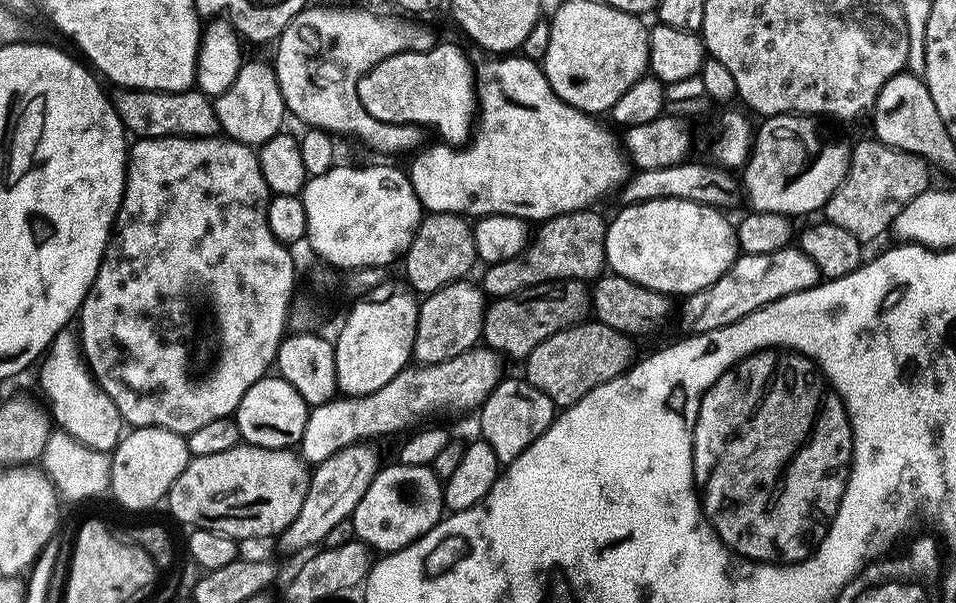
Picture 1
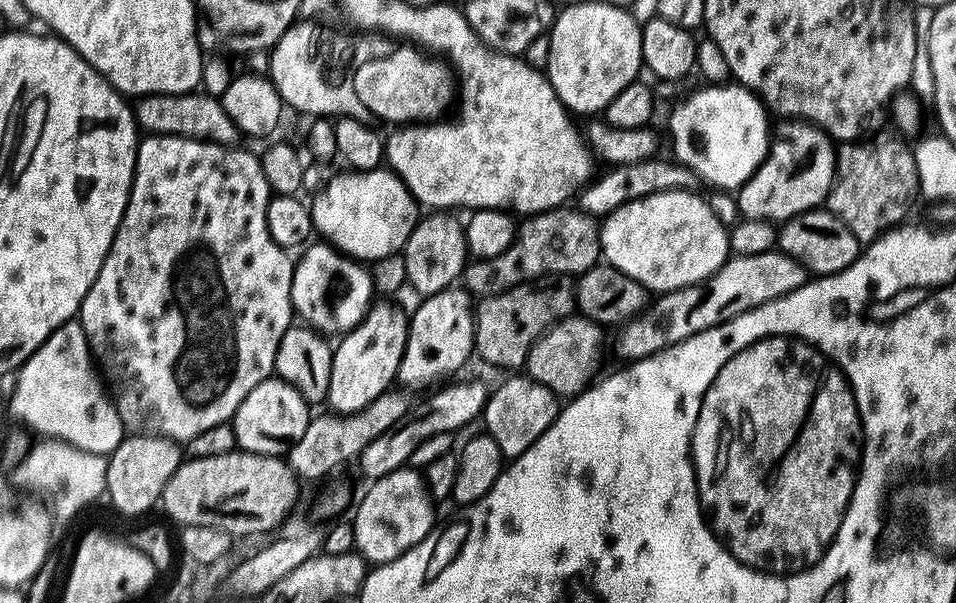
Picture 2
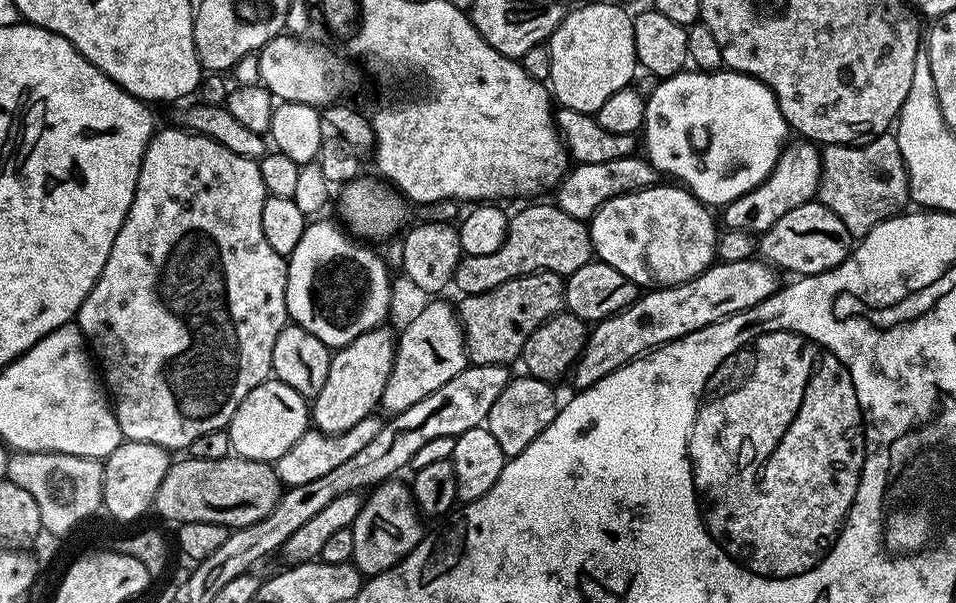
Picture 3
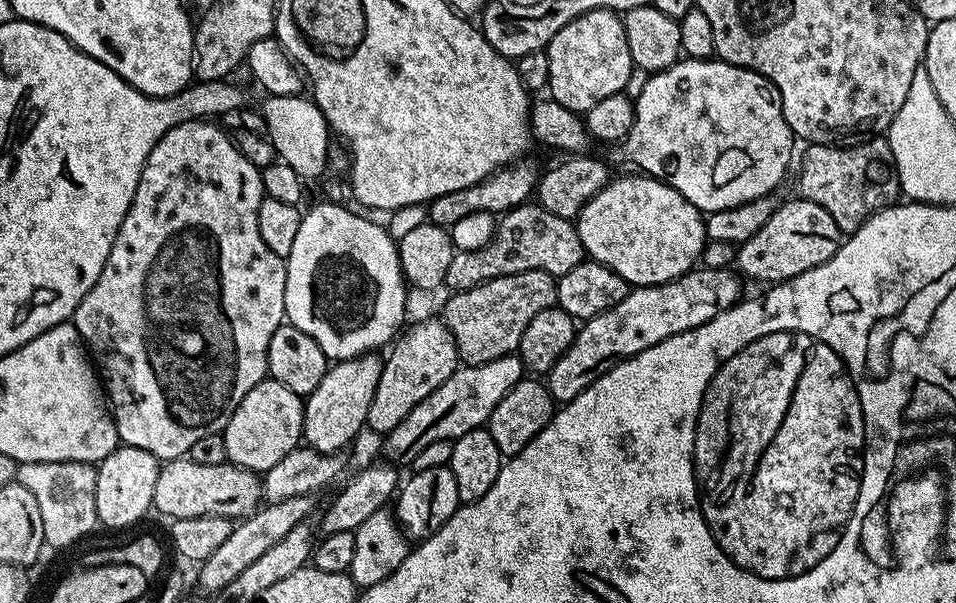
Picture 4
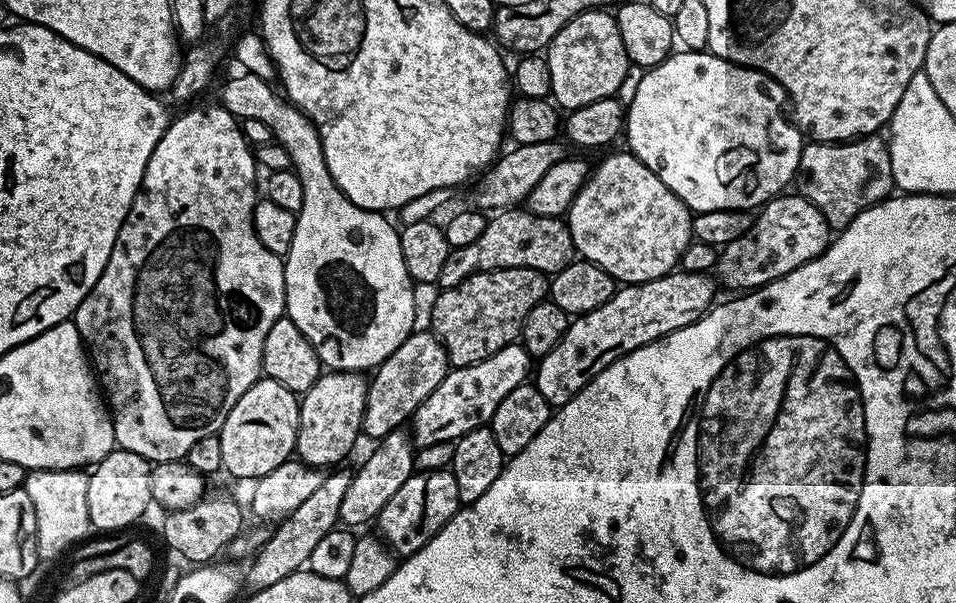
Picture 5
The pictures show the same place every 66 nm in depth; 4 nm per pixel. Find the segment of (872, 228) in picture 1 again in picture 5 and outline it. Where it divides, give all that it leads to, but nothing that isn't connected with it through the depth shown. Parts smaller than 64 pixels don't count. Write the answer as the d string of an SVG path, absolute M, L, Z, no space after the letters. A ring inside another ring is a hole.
M873 134L858 140L838 144L805 143L800 151L794 184L799 195L805 196L826 218L833 230L845 228L862 210L879 204L893 195L888 145L879 135Z

